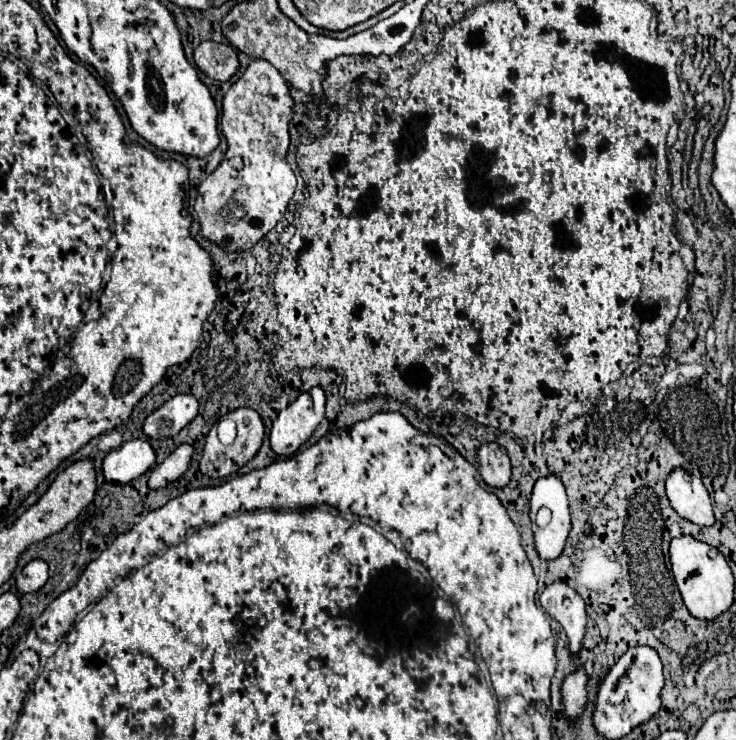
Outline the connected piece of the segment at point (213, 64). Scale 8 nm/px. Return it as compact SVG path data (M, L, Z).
M214 40L202 42L194 50L194 62L212 80L230 80L240 68L236 50L230 44Z

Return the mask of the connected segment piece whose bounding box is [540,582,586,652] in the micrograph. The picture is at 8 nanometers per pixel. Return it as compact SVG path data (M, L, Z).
M552 582L540 594L540 604L566 630L570 638L570 652L578 652L586 630L582 596L564 582Z

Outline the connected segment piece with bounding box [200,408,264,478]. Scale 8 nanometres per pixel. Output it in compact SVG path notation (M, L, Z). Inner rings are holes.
M238 408L230 412L228 418L238 424L238 436L230 446L224 446L218 440L216 426L210 428L200 460L200 472L208 478L226 478L228 474L242 468L254 458L264 440L264 424L254 410Z

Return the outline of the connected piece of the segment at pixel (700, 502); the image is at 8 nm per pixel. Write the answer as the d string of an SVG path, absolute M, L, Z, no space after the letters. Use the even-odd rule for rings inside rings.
M674 470L666 480L666 494L672 504L672 508L686 520L700 524L700 526L712 526L714 520L714 508L712 498L702 484L700 478L688 474L686 470Z

